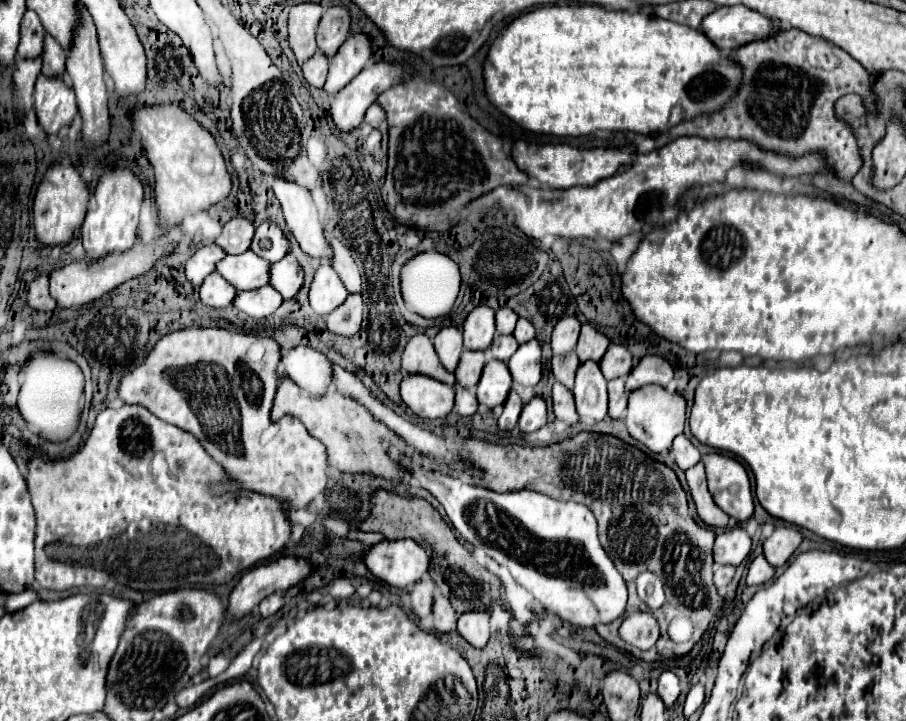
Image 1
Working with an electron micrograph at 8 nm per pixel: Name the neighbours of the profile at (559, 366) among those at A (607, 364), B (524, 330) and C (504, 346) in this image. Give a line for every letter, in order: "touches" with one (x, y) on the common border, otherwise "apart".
A: apart
B: apart
C: apart

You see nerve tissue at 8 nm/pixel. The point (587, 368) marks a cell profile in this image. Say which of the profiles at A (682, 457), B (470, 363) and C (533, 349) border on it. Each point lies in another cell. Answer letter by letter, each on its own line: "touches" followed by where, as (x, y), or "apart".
A: apart
B: apart
C: apart

